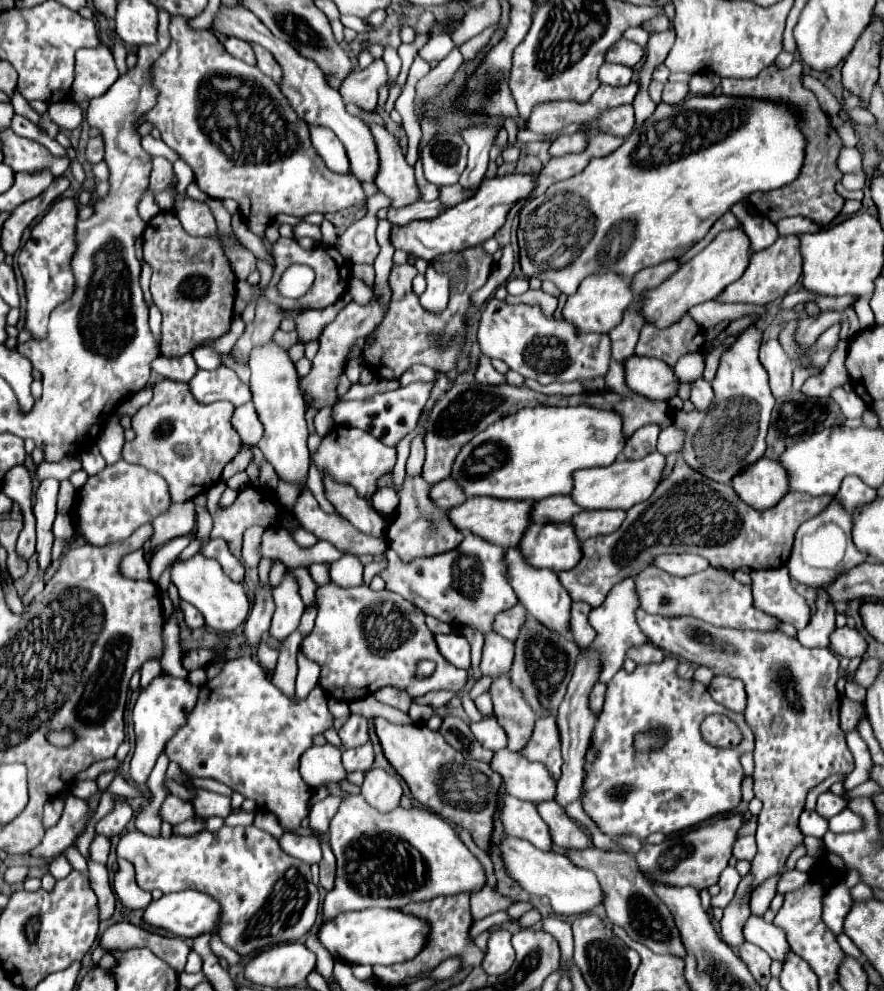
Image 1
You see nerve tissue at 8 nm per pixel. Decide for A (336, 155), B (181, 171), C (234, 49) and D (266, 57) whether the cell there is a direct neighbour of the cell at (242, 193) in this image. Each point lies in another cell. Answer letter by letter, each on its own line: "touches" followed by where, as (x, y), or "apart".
A: touches (321, 157)
B: touches (189, 166)
C: touches (234, 56)
D: touches (267, 75)

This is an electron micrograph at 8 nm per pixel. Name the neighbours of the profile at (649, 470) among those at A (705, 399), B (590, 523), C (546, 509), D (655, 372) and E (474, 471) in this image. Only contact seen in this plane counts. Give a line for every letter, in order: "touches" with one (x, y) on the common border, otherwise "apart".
A: apart
B: touches (605, 509)
C: touches (576, 502)
D: apart
E: touches (590, 468)

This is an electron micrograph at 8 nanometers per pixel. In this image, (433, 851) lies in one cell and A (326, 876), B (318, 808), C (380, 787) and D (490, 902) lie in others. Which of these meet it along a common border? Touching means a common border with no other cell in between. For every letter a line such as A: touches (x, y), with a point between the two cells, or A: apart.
A: touches (333, 853)
B: touches (336, 812)
C: touches (376, 808)
D: touches (477, 891)

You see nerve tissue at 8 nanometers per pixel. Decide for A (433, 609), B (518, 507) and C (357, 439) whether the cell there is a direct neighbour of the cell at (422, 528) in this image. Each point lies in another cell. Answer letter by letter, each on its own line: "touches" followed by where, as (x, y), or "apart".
A: touches (425, 556)
B: touches (453, 522)
C: touches (381, 476)

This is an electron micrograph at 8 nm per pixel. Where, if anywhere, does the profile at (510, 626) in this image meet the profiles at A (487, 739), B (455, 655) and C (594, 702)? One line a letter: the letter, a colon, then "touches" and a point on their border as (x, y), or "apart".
A: apart
B: apart
C: apart

